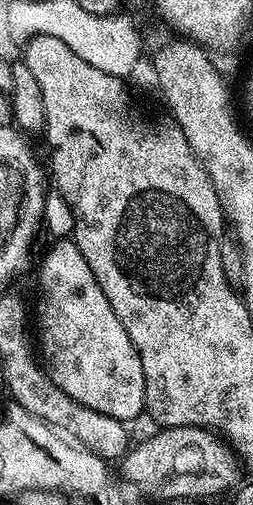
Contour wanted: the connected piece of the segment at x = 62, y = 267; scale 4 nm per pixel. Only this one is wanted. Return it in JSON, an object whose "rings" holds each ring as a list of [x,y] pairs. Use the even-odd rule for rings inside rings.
{"rings":[[[71,237],[57,238],[51,244],[53,246],[45,252],[40,262],[38,350],[43,365],[50,380],[54,380],[54,384],[58,384],[66,396],[74,396],[78,404],[86,404],[86,408],[94,408],[104,416],[114,416],[114,420],[127,424],[132,417],[141,417],[145,413],[146,376],[142,372],[142,360],[126,328],[122,328],[122,320],[114,316],[114,308],[110,308],[106,292],[102,292],[94,272],[90,272],[90,264],[86,264],[86,256],[82,256],[78,244]]]}

